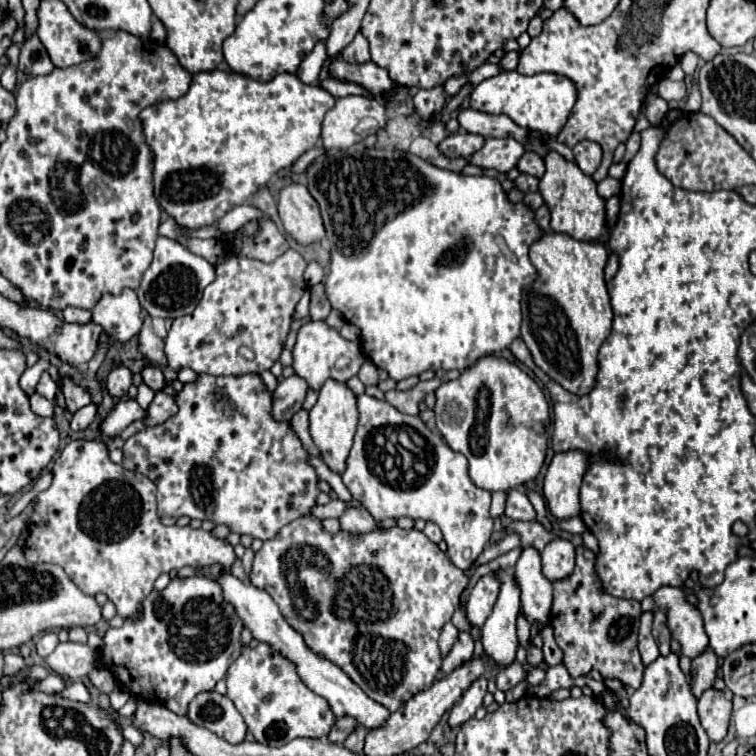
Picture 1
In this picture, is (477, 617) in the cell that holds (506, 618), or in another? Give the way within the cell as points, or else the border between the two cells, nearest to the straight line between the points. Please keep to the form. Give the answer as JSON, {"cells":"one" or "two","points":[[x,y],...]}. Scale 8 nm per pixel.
{"cells":"two","points":[[481,628],[485,625],[487,618],[493,611],[493,606],[499,595],[500,584],[494,573]]}

